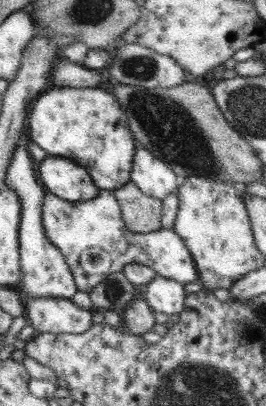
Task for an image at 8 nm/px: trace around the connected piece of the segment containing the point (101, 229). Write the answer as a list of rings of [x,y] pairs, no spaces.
[[[101,189],[98,194],[87,201],[65,201],[53,193],[44,190],[42,205],[42,224],[45,235],[63,254],[78,291],[91,292],[105,275],[87,277],[81,269],[81,253],[91,247],[99,247],[111,253],[117,263],[116,271],[122,271],[128,263],[148,265],[166,279],[183,285],[199,279],[195,262],[180,235],[173,230],[160,228],[151,233],[135,233],[126,228],[120,205],[112,190]]]

